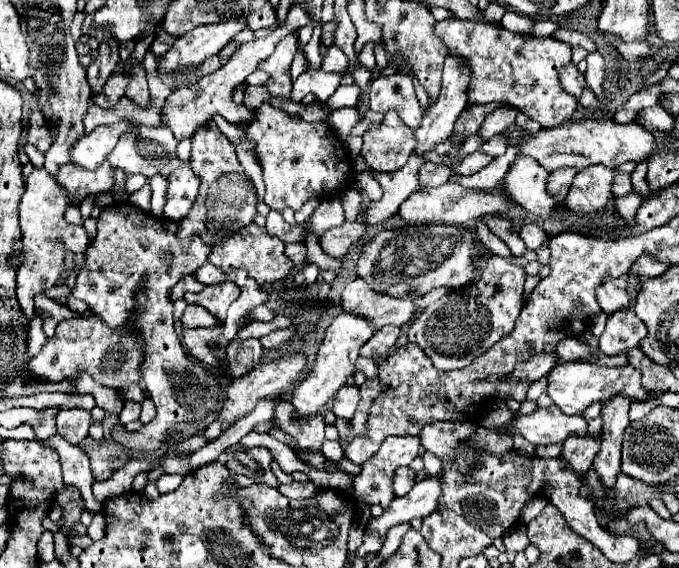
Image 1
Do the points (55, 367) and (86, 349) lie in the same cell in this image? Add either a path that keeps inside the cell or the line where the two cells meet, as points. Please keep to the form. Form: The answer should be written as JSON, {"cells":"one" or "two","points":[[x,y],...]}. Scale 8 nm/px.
{"cells":"one","points":[[66,350]]}

